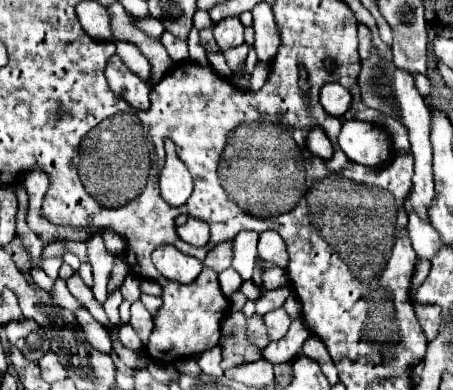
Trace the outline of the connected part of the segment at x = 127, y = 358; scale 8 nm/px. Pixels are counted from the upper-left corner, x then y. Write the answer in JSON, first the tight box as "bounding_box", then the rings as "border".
{"bounding_box":[110,329,140,367],"border":[[[110,329],[110,337],[112,337],[112,347],[114,347],[114,353],[128,365],[128,367],[136,367],[136,363],[140,361],[140,353],[134,353],[134,351],[130,351],[130,349],[126,349],[120,341],[118,341],[118,337],[116,337],[116,331],[118,329]]]}

